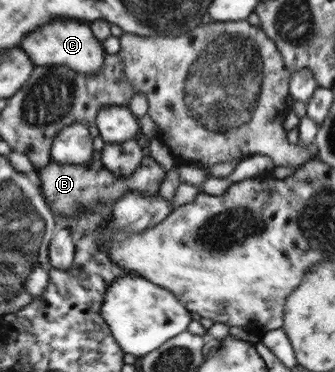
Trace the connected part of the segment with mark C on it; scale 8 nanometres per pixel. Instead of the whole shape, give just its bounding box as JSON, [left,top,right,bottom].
[21,18,107,75]

